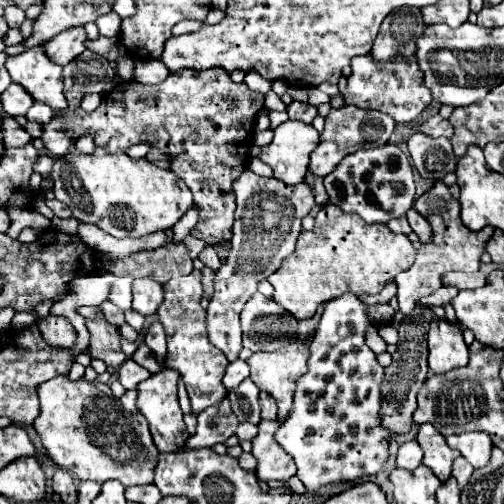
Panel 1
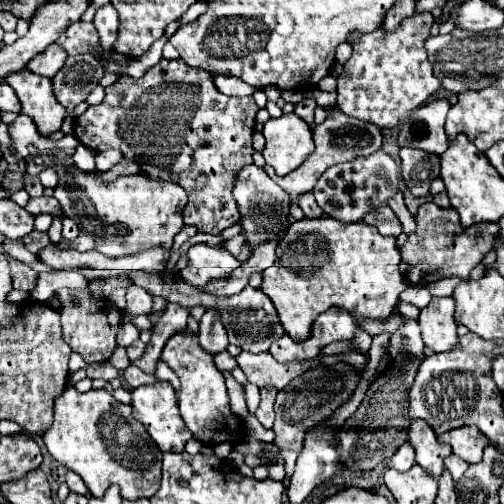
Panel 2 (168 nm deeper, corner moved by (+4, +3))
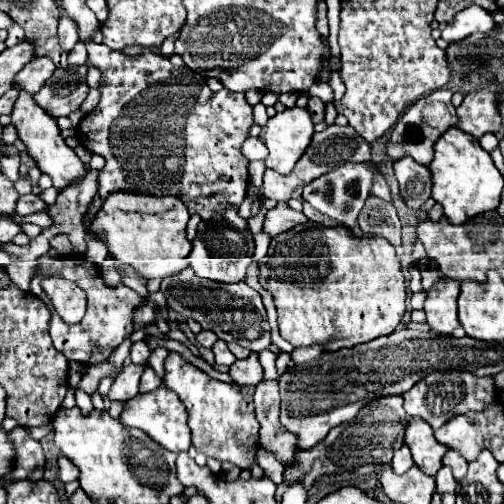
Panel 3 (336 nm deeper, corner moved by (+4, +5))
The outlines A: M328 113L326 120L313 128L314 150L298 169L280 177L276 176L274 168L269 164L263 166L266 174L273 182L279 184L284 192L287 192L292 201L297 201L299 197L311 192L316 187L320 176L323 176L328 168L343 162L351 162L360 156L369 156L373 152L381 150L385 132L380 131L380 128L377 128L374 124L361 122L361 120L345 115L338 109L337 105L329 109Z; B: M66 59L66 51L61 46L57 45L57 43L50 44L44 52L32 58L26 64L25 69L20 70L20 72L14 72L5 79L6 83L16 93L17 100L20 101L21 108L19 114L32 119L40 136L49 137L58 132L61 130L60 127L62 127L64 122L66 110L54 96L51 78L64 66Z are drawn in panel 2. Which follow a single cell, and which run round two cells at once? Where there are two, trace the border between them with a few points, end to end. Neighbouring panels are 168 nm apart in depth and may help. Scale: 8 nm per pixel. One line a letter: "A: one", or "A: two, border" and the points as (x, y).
A: one
B: two, border (24, 69), (37, 73), (50, 79)

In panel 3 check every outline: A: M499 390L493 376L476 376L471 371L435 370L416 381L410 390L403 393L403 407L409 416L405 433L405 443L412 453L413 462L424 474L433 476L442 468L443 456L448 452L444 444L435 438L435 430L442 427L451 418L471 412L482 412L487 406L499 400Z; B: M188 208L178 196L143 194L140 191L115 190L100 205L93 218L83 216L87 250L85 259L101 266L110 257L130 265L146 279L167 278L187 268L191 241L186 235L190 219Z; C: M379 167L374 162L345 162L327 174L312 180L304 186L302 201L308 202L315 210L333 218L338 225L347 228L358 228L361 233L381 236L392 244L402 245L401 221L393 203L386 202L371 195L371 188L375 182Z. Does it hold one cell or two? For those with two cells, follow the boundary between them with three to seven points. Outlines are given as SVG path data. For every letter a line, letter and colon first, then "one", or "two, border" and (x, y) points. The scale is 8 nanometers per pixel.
A: two, border (409, 417), (421, 417), (434, 431)
B: two, border (85, 237), (95, 236), (99, 238), (104, 243), (109, 256)
C: two, border (371, 195), (364, 202), (356, 218), (357, 226)

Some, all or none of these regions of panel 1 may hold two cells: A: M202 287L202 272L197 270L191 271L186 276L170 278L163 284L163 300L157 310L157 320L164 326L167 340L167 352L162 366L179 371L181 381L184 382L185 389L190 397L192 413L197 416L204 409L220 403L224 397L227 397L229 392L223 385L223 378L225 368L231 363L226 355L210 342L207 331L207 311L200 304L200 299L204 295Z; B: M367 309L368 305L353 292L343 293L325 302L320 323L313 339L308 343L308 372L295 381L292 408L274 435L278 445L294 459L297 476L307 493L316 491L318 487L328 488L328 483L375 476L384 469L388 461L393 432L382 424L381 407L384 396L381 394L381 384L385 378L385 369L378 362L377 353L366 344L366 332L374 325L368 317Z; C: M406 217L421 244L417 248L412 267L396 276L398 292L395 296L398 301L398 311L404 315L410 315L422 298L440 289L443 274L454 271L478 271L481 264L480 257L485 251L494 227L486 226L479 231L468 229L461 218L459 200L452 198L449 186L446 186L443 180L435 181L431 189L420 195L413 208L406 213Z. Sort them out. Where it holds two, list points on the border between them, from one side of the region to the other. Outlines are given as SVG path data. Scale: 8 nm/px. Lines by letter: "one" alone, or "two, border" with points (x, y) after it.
A: one
B: one
C: two, border (412, 208), (415, 208), (431, 227), (432, 240), (421, 244)

